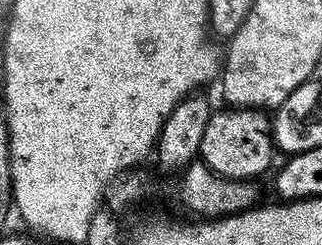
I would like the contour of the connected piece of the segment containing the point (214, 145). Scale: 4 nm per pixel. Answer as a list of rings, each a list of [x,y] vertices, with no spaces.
[[[225,107],[222,110],[222,113],[210,112],[201,140],[200,160],[205,162],[212,173],[224,177],[240,181],[261,179],[275,154],[270,118],[260,109]]]

